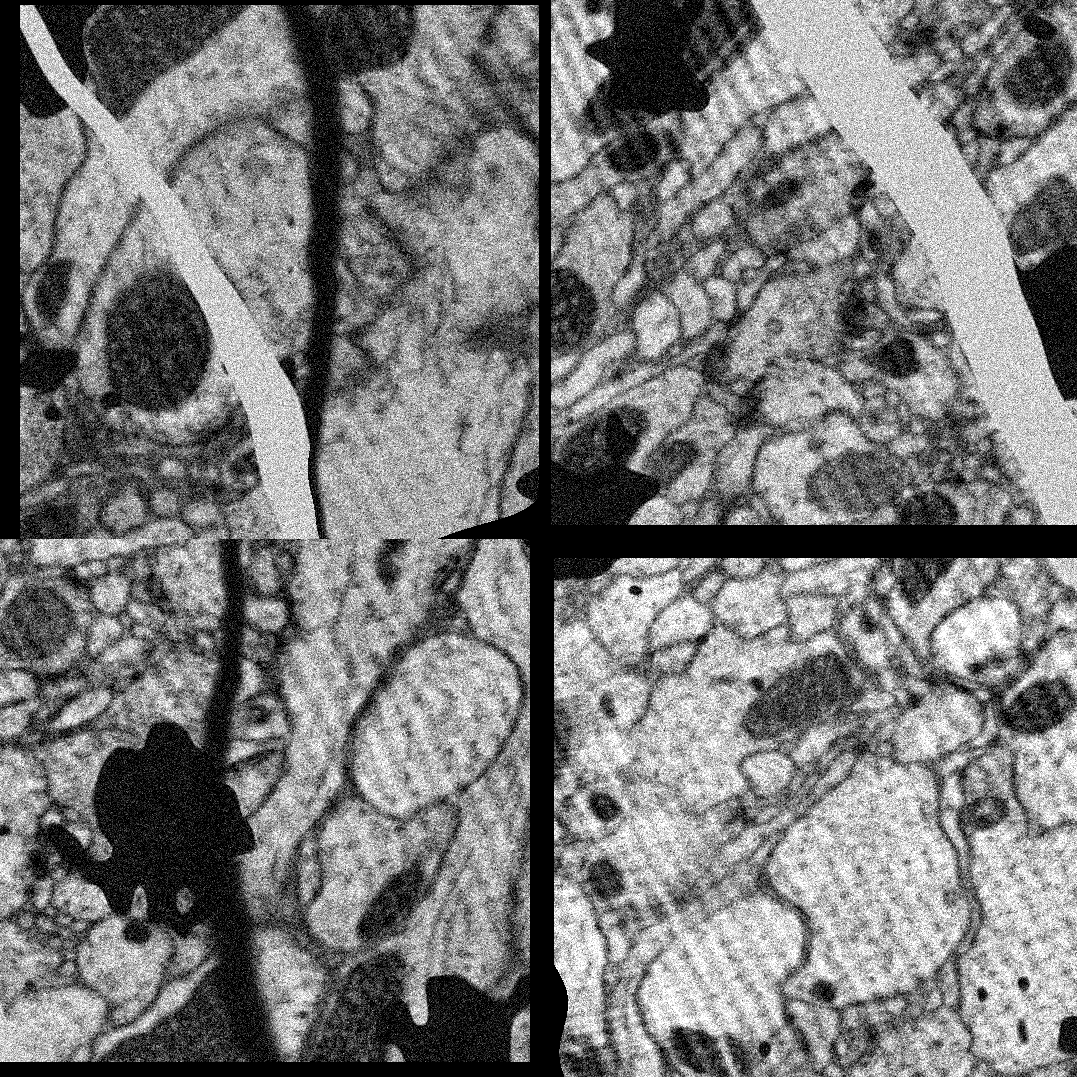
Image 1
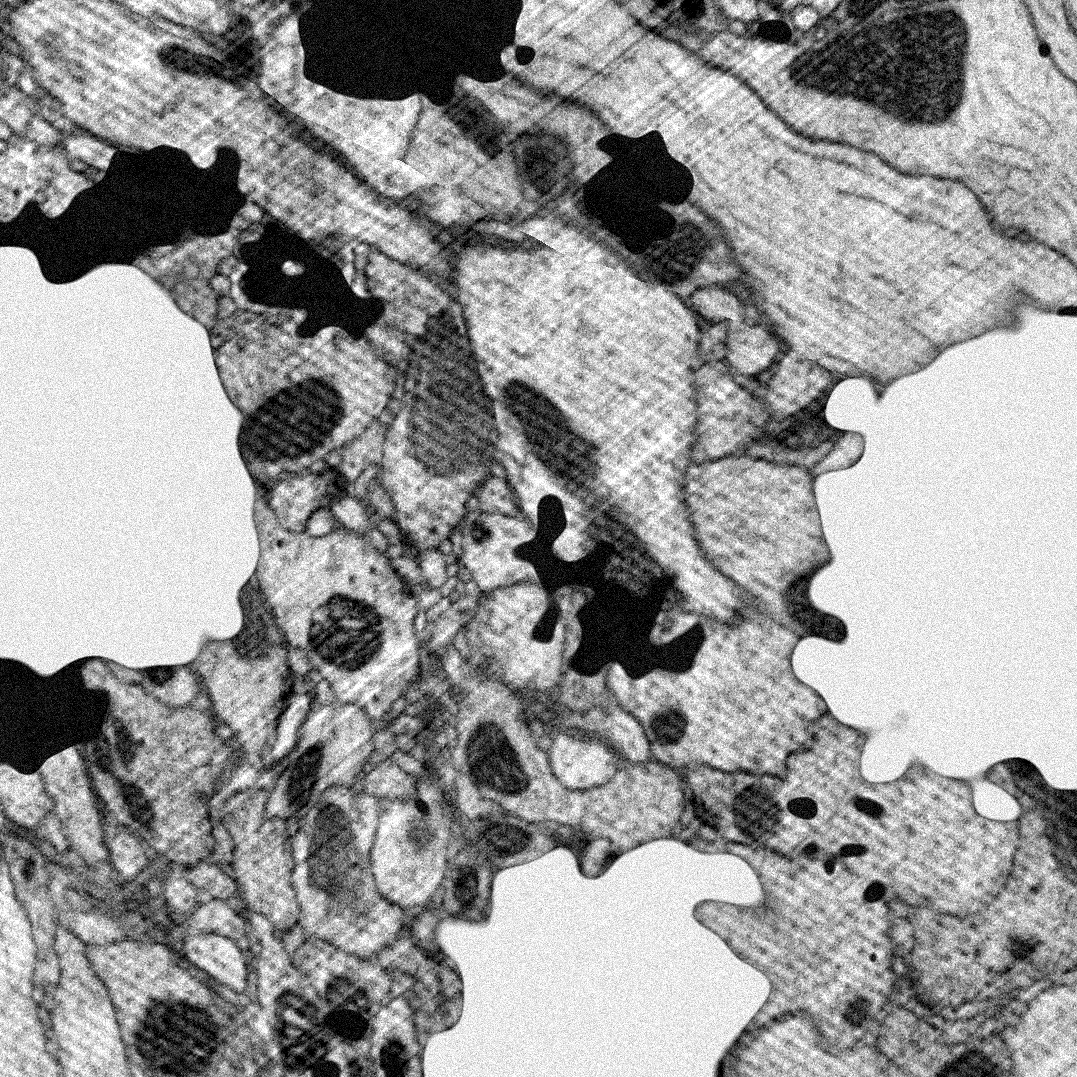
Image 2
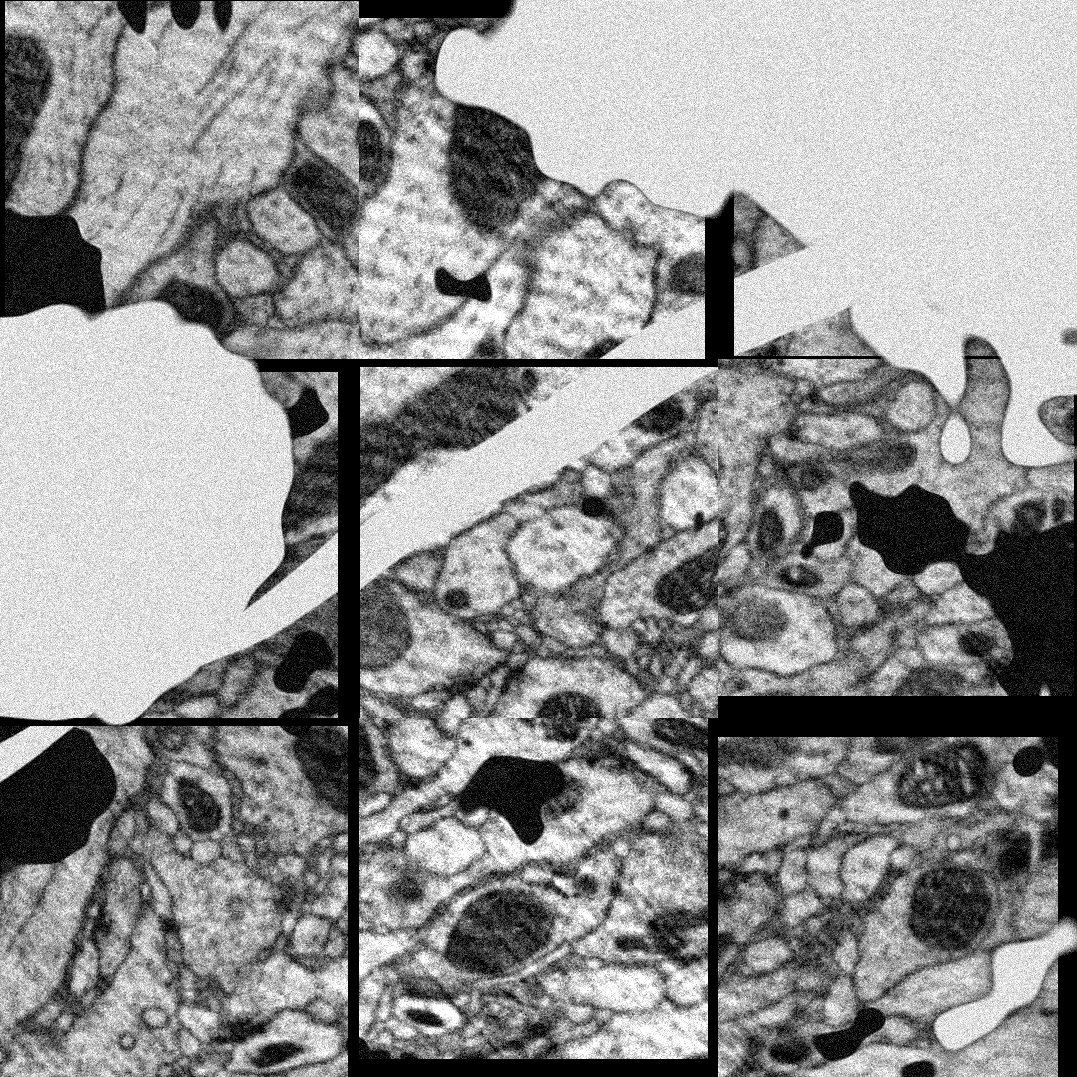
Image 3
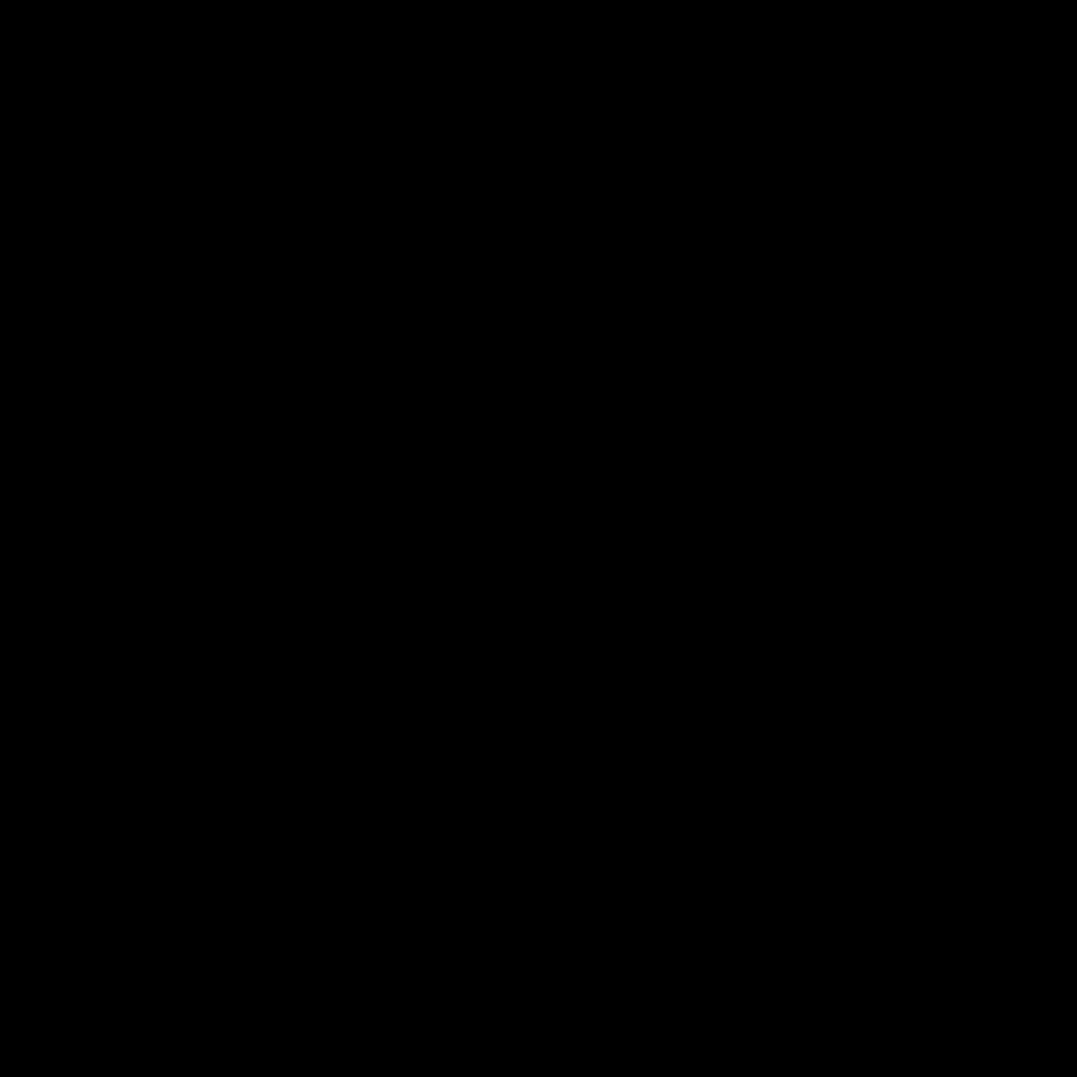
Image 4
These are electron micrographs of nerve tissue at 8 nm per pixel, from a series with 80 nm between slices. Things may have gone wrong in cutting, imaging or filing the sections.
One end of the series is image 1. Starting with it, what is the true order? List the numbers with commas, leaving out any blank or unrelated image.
1, 3, 2

